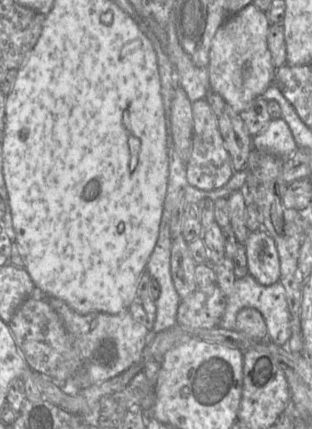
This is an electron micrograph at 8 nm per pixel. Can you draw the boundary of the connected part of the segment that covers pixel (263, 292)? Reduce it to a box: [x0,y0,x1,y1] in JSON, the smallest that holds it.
[217,275,291,345]

